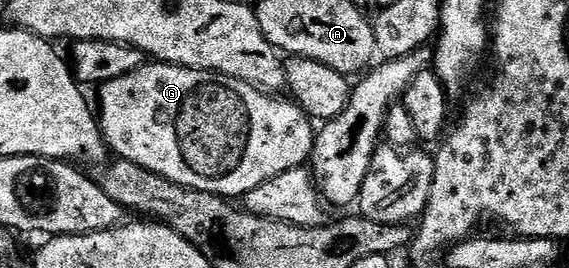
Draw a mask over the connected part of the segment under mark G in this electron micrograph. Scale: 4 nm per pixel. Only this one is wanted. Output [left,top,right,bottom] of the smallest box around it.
[98,63,314,199]

